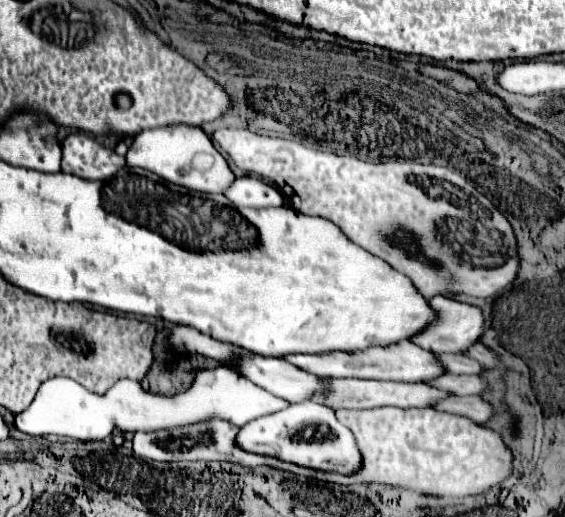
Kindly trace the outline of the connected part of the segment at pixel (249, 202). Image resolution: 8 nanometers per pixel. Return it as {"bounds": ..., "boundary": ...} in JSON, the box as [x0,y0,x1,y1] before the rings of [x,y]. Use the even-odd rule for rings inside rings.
{"bounds":[223,175,283,207],"boundary":[[[241,175],[237,177],[225,191],[223,195],[235,205],[235,207],[281,207],[283,205],[283,197],[281,193],[271,187],[269,183],[257,179],[257,177],[249,177],[249,175]]]}

